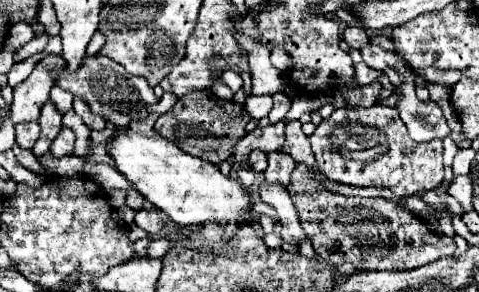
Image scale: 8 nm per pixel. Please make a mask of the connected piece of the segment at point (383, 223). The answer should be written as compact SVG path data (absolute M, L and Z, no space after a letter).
M297 164L287 184L287 190L297 210L299 222L305 230L305 236L313 242L315 252L321 258L327 258L327 262L335 262L335 264L351 262L359 266L359 270L413 270L423 264L435 262L443 256L451 256L455 252L453 238L435 236L426 223L421 222L410 211L401 208L399 204L393 204L383 198L351 198L351 196L327 192L327 186L317 178L317 174L321 172L319 170L313 172L313 168L305 164Z

